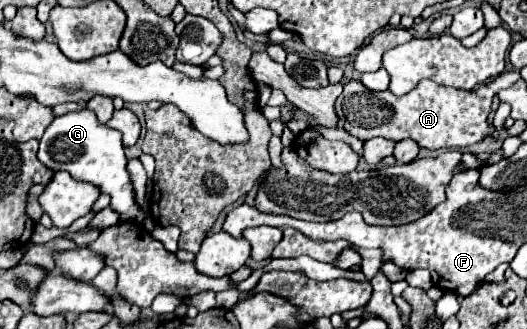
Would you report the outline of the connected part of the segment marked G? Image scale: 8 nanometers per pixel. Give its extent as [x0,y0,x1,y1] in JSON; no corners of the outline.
[38,108,150,226]

